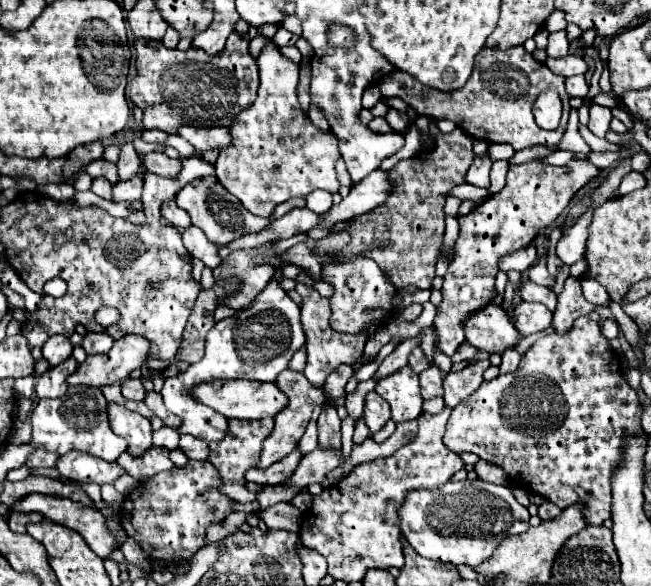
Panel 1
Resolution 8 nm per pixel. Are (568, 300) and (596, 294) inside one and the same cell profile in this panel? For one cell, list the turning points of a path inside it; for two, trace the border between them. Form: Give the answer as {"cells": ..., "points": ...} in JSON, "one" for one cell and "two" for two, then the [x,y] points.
{"cells":"two","points":[[581,279],[581,287],[584,293],[584,298],[586,298],[588,302],[591,302],[591,305],[595,306]]}

